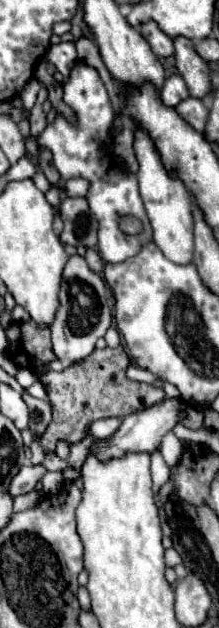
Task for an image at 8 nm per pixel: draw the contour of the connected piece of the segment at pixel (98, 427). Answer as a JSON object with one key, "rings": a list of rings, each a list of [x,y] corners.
{"rings":[[[102,418],[102,420],[96,420],[96,422],[90,426],[90,434],[92,434],[96,440],[108,438],[108,436],[112,436],[112,434],[118,430],[120,422],[122,422],[120,418]]]}

